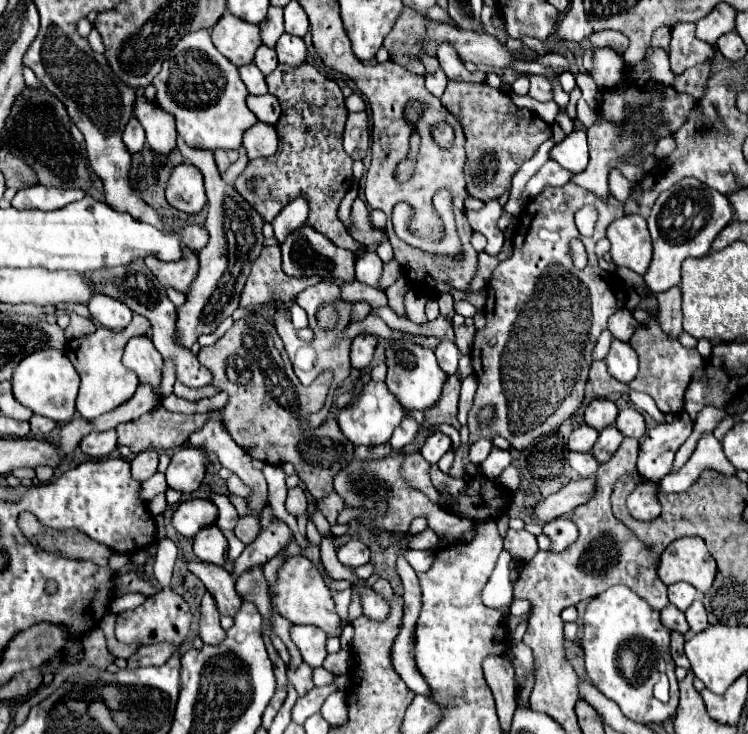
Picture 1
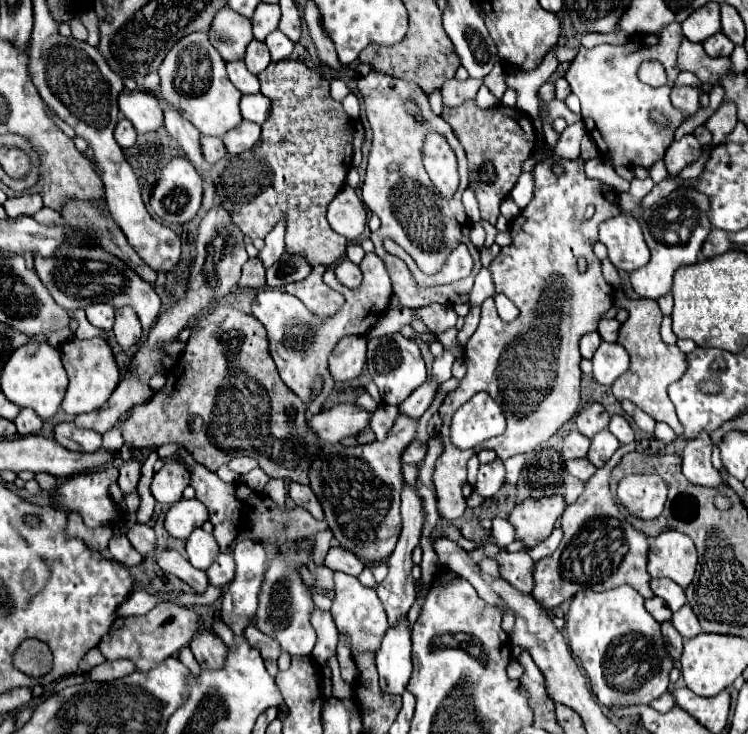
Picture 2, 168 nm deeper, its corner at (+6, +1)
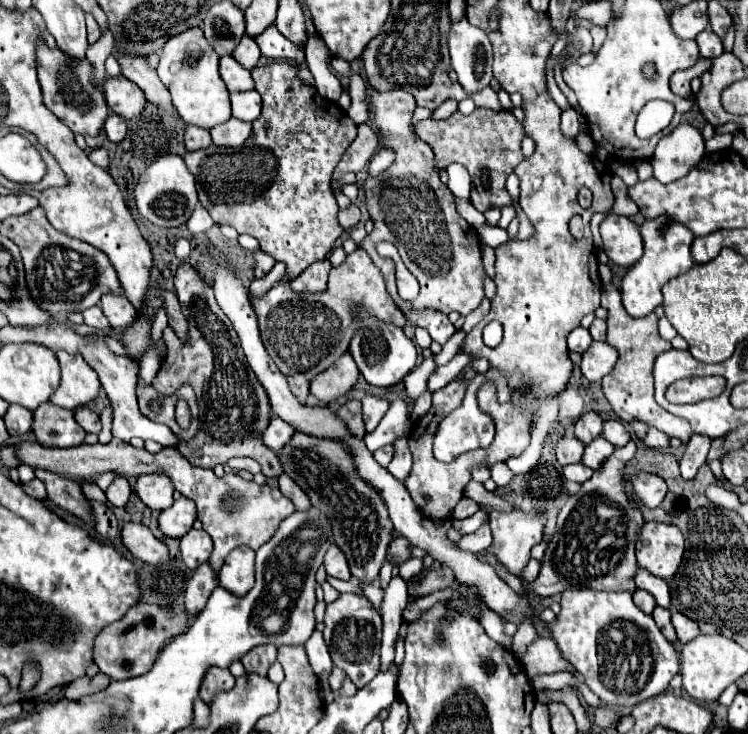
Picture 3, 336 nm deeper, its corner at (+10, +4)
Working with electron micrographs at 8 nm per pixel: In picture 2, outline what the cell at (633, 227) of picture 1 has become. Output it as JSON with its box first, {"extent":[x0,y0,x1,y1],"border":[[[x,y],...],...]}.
{"extent":[600,215,650,271],"border":[[[618,215],[600,223],[600,243],[608,249],[608,259],[616,269],[634,271],[648,263],[650,251],[640,223],[632,215]]]}

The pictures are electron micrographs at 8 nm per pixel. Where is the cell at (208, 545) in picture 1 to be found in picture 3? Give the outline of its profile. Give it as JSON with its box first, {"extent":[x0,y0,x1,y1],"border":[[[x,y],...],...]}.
{"extent":[180,530,212,570],"border":[[[190,530],[180,538],[182,560],[190,570],[196,570],[200,564],[208,562],[212,552],[212,538],[204,530]]]}

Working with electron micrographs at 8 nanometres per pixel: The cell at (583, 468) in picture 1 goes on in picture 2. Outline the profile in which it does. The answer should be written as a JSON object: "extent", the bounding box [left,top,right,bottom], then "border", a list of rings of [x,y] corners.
{"extent":[566,459,596,481],"border":[[[570,459],[566,461],[566,471],[578,477],[580,481],[588,481],[596,473],[596,467],[588,459]]]}

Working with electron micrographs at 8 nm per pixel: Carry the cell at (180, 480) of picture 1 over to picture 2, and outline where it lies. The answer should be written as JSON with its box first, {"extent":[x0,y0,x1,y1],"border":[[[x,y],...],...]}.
{"extent":[150,459,190,505],"border":[[[172,459],[172,461],[166,461],[158,473],[154,473],[154,481],[150,489],[156,501],[172,505],[182,499],[182,491],[188,485],[190,485],[190,471],[182,461]]]}

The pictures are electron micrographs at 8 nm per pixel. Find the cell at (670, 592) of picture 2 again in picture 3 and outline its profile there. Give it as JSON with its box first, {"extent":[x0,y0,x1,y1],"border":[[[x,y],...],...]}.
{"extent":[634,568,670,608],"border":[[[638,568],[638,572],[634,574],[634,582],[636,582],[636,588],[650,592],[658,606],[670,608],[670,588],[668,588],[666,580],[646,572],[644,568]]]}

